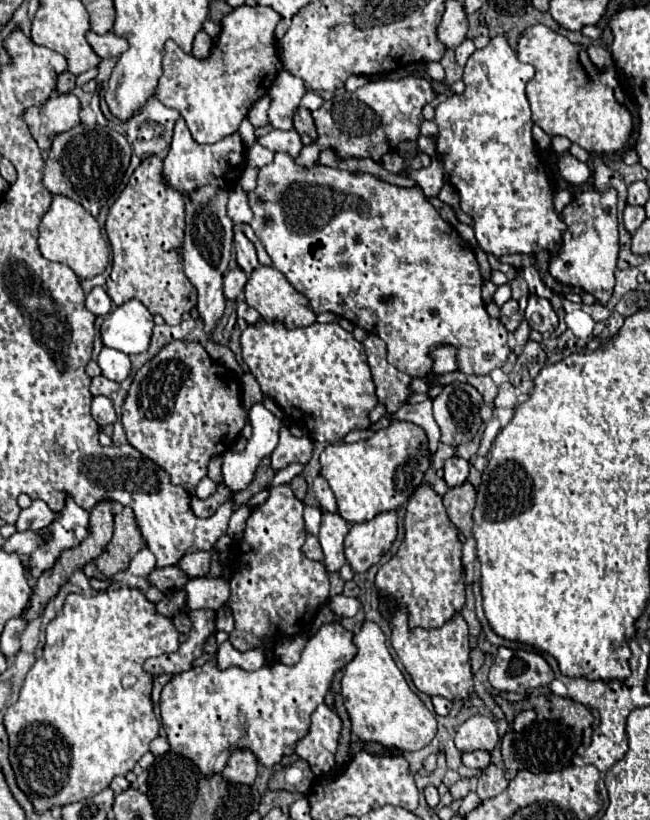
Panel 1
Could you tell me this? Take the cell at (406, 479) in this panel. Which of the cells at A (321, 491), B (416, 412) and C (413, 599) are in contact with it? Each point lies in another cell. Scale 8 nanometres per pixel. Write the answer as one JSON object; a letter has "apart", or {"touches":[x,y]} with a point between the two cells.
{"A":{"touches":[330,489]},"B":{"touches":[412,423]},"C":{"touches":[414,490]}}

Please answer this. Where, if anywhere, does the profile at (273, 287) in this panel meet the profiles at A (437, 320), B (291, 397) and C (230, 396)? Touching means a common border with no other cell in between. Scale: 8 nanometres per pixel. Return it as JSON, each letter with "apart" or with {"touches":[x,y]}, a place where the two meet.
{"A":{"touches":[294,288]},"B":{"touches":[286,327]},"C":"apart"}

